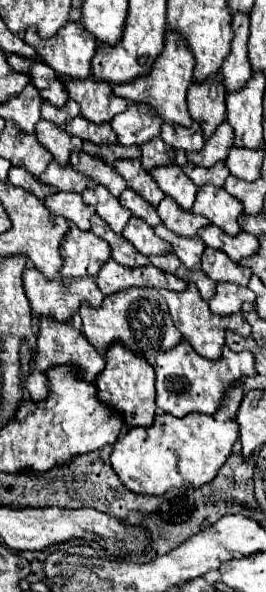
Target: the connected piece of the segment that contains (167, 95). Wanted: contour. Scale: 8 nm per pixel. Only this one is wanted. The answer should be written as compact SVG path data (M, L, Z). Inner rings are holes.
M169 31L165 35L165 47L159 55L159 59L153 63L149 75L143 75L141 79L135 79L133 83L123 83L121 87L113 87L113 93L127 99L129 103L147 103L151 105L165 123L177 123L183 127L191 127L193 119L187 111L187 89L193 81L193 55L189 55L189 47L185 47L185 39L181 39L175 31Z

